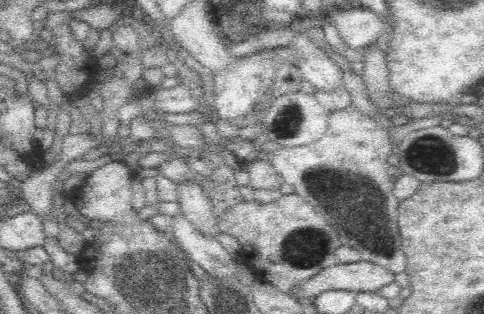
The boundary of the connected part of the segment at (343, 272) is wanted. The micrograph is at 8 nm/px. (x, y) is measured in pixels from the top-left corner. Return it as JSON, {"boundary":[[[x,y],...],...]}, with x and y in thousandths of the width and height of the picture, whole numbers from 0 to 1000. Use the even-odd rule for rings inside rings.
{"boundary":[[[750,825],[725,841],[696,838],[626,898],[616,936],[630,949],[651,949],[665,930],[692,920],[731,933],[775,930],[808,904],[814,879],[795,850]]]}

